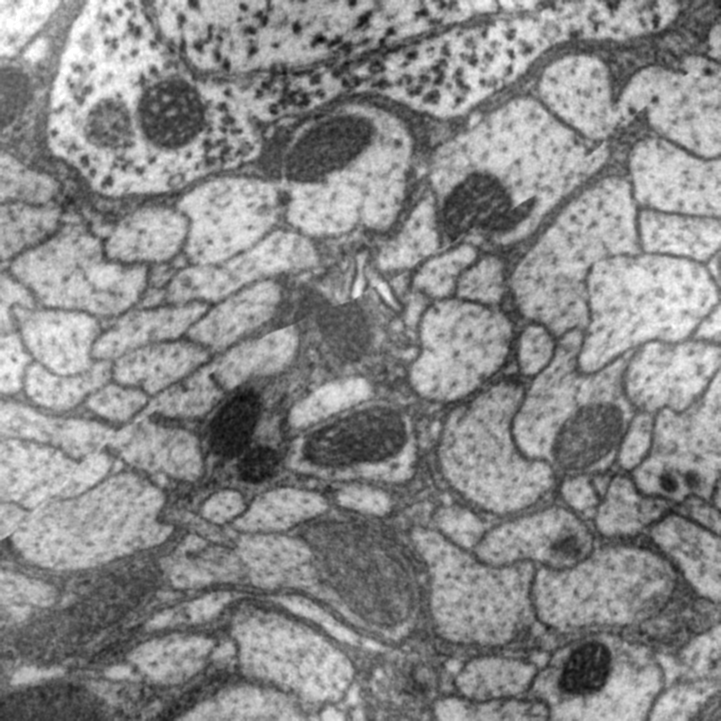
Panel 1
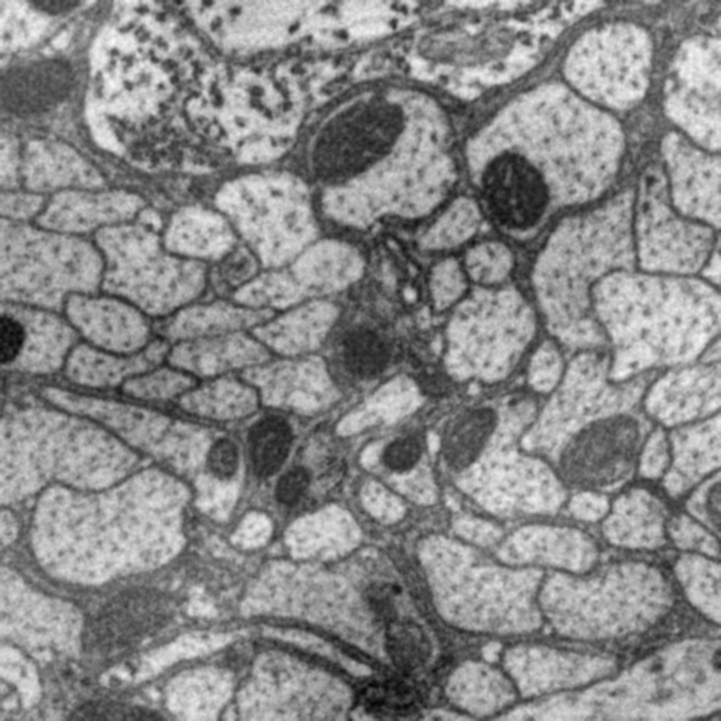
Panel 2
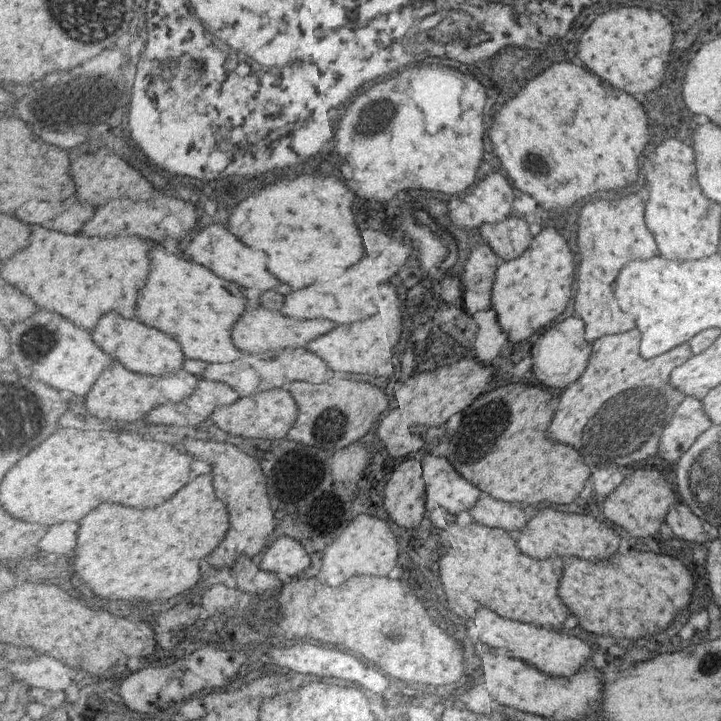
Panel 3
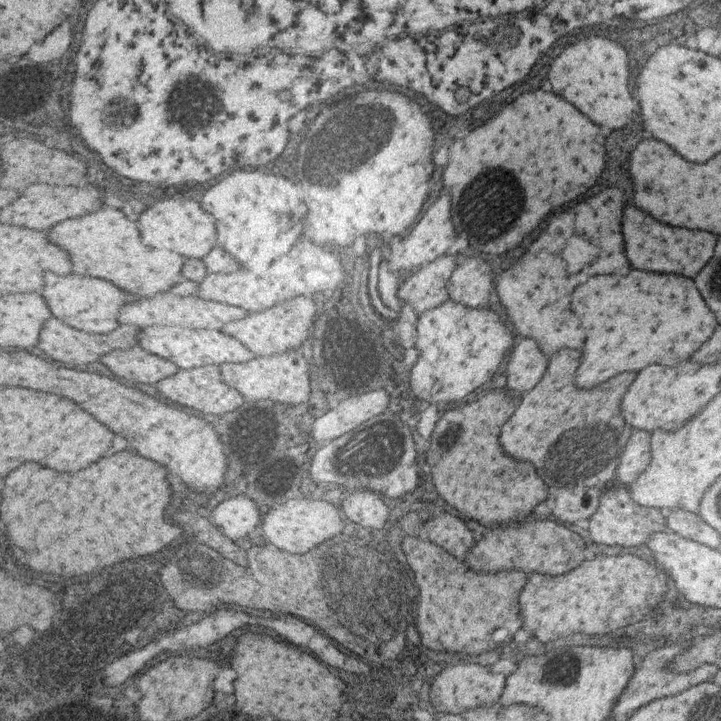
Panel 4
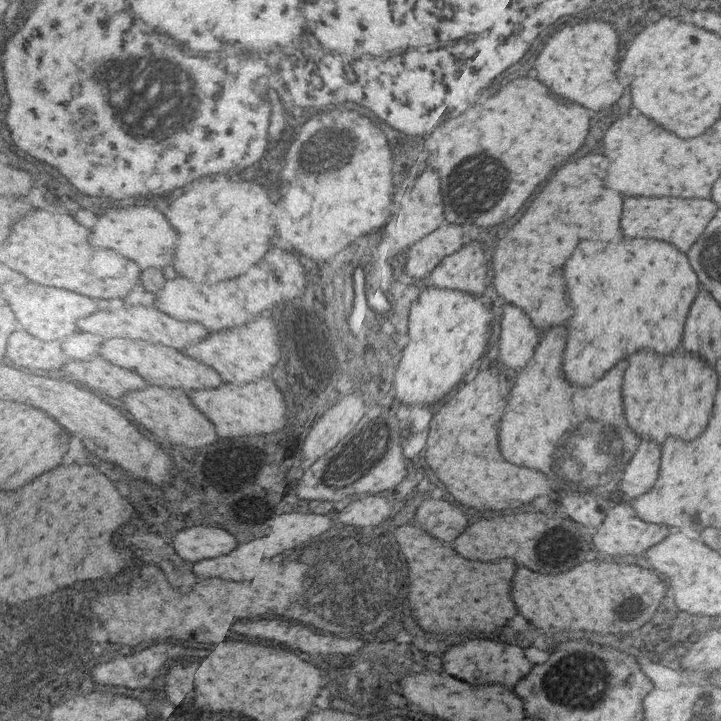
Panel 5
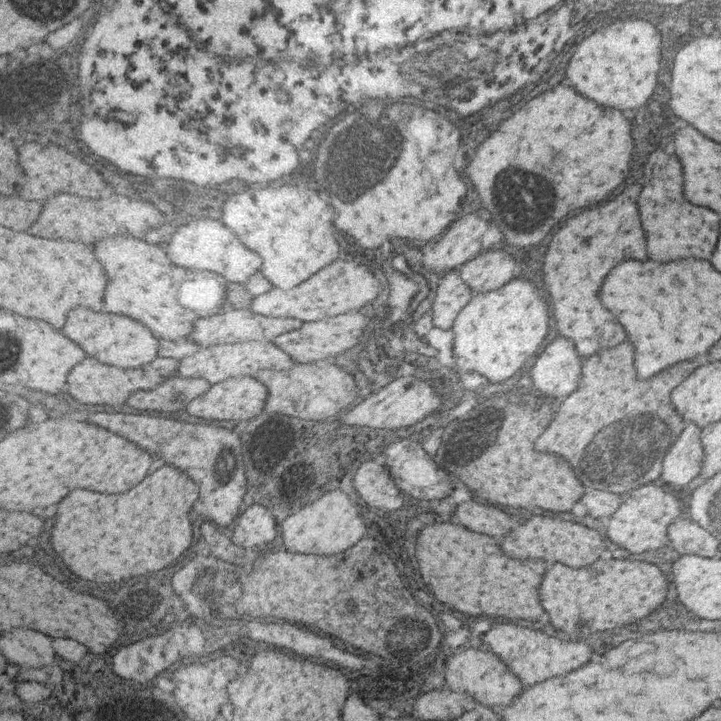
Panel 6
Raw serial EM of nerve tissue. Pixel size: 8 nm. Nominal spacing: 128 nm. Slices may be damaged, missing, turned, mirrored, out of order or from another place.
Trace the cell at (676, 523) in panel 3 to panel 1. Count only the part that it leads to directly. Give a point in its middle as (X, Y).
(705, 514)

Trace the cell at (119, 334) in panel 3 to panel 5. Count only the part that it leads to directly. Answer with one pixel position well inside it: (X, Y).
(49, 313)

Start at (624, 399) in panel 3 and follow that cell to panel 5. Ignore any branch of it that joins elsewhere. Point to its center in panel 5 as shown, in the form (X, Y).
(574, 438)

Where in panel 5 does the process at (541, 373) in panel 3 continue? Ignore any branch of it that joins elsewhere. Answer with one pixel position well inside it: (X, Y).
(519, 338)

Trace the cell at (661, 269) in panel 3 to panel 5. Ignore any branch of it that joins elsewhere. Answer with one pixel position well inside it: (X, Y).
(619, 292)

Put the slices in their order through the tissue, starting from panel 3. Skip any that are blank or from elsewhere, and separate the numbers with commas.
3, 6, 2, 4, 1, 5

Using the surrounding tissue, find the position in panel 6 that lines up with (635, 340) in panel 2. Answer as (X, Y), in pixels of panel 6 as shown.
(646, 336)

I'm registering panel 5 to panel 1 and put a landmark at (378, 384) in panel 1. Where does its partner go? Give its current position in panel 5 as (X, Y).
(384, 390)

